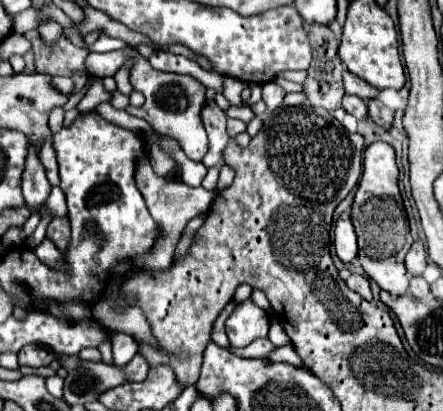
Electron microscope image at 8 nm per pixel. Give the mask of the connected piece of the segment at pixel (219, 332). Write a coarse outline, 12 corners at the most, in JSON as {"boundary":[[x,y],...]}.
{"boundary":[[232,300],[213,323],[211,339],[219,347],[229,349],[225,333],[227,321],[238,303]]}

